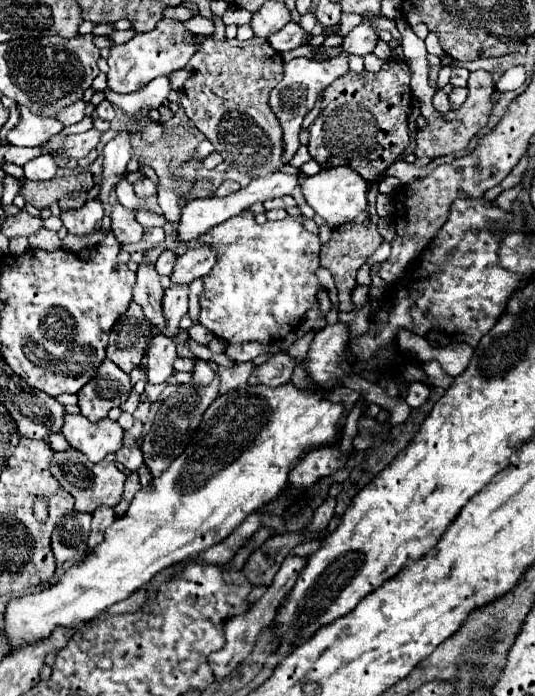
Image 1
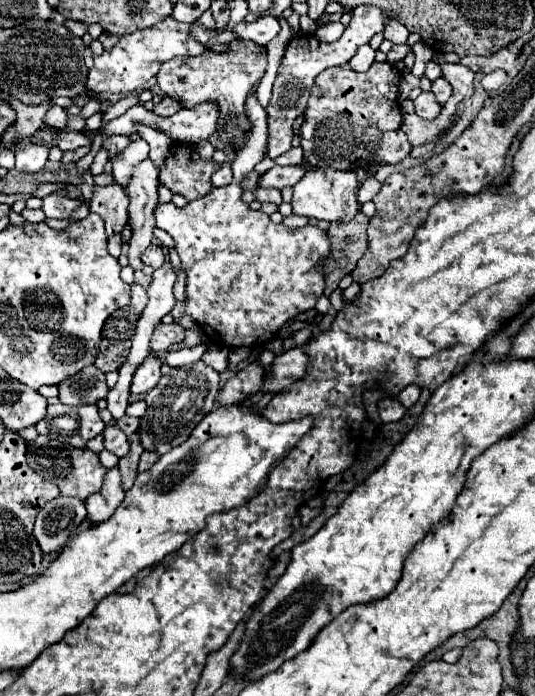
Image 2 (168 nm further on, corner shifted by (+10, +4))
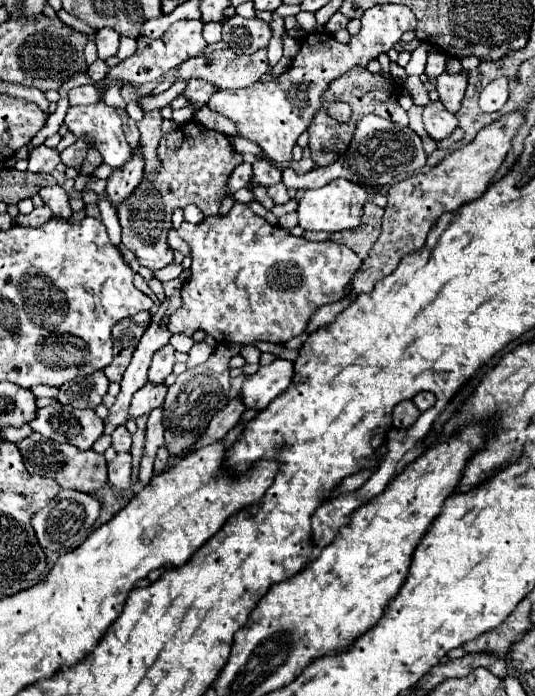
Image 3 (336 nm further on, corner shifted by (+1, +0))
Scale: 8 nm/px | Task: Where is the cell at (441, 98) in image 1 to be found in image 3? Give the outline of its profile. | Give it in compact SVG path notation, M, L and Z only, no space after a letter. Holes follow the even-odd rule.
M430 101L424 107L424 129L434 141L440 141L448 137L458 125L458 119L446 111L446 107L440 101Z

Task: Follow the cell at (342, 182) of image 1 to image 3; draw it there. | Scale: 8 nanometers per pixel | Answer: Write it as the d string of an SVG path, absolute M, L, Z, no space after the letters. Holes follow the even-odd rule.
M334 179L330 185L324 185L320 189L306 189L298 203L300 227L306 231L330 231L330 233L354 229L362 221L364 203L366 189L350 179Z

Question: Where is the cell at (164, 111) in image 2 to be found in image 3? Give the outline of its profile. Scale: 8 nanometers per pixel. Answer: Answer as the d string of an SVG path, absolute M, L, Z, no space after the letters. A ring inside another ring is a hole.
M190 81L184 89L184 97L188 99L188 107L194 107L194 111L206 107L208 103L208 97L214 93L214 87L210 87L210 83L202 83L202 81Z

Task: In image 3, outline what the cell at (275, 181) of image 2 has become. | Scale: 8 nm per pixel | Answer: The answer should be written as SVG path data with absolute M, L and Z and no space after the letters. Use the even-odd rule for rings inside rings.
M364 115L356 125L354 139L344 159L338 159L328 167L316 167L304 175L298 175L292 167L286 167L282 173L282 183L288 189L312 189L312 187L324 187L332 179L344 177L364 187L382 187L404 175L412 175L424 165L426 165L426 153L422 149L422 139L414 135L410 127L398 127L378 115Z

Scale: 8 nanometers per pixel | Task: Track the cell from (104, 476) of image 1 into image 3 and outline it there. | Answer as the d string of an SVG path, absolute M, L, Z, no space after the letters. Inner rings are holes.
M38 433L26 437L24 441L18 443L26 469L30 473L42 475L42 477L50 477L54 479L58 485L62 485L64 489L74 489L74 491L82 491L82 493L96 493L98 489L102 489L108 483L108 467L106 467L106 459L104 455L96 453L96 451L80 451L78 447L70 445L70 443L56 443L52 439L44 439Z

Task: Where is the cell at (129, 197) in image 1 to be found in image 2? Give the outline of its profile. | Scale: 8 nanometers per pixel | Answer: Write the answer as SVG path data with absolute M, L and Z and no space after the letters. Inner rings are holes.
M253 87L253 91L249 91L249 99L245 99L245 115L249 115L251 129L249 139L245 139L245 147L241 147L241 151L237 151L233 157L233 183L221 189L211 189L209 195L189 201L189 205L183 209L175 207L173 203L163 203L155 209L157 227L175 239L177 253L187 269L185 313L195 319L211 343L225 347L263 345L271 341L289 319L313 311L317 299L323 295L325 275L321 263L331 255L327 231L315 225L305 225L299 229L289 229L283 223L275 225L263 211L253 211L241 201L243 177L253 171L267 151L267 113L257 101L257 87Z

